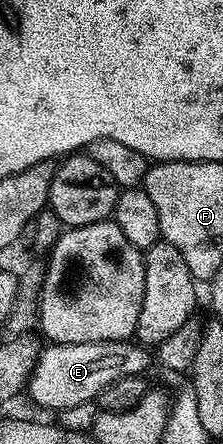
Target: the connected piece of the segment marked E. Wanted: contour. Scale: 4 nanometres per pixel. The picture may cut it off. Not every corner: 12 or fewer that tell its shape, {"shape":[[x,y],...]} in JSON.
{"shape":[[135,341],[48,344],[27,397],[59,412],[147,371]]}

